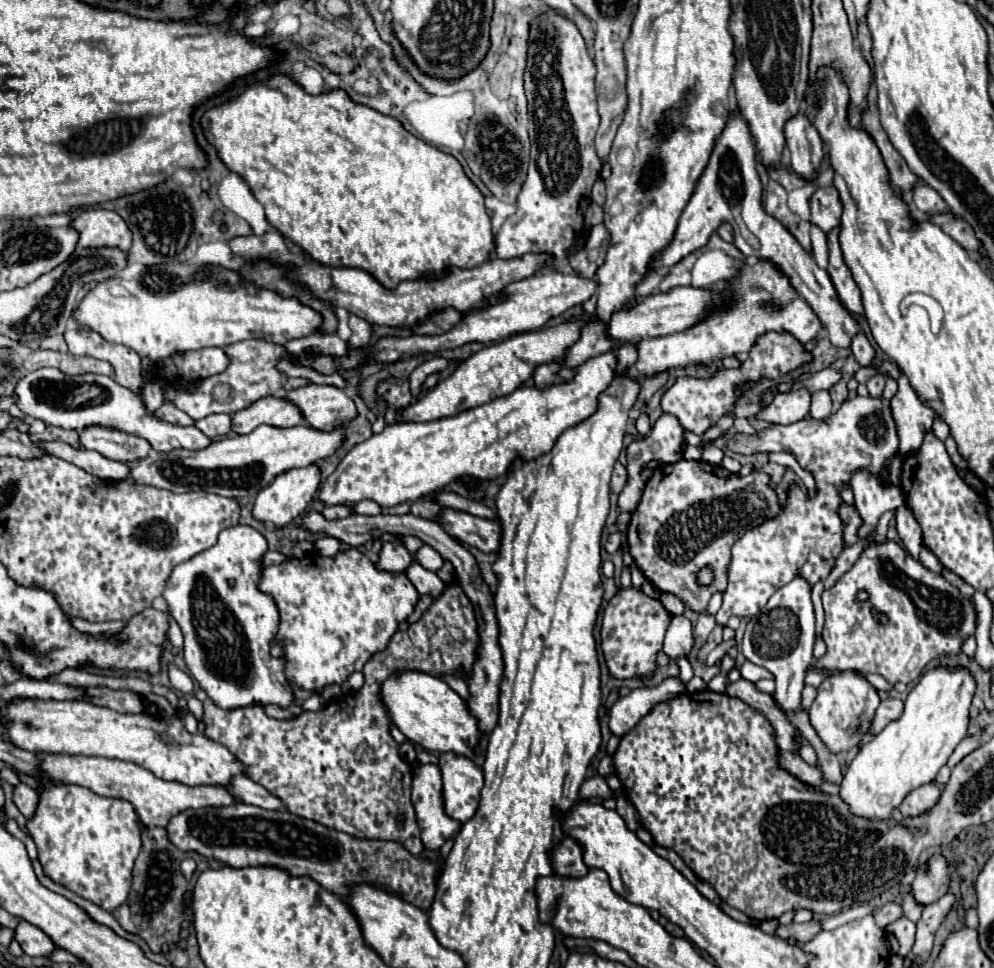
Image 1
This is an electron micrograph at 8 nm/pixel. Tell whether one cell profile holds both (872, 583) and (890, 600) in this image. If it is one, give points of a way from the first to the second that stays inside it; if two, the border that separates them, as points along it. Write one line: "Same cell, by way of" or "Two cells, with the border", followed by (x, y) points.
Same cell, by way of (880, 596)

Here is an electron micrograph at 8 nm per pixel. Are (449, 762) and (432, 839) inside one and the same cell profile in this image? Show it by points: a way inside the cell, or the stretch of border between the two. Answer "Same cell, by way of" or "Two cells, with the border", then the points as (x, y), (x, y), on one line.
Two cells, with the border (442, 777), (442, 796), (445, 813), (449, 817), (455, 819), (455, 821), (459, 821), (459, 823), (462, 824)

